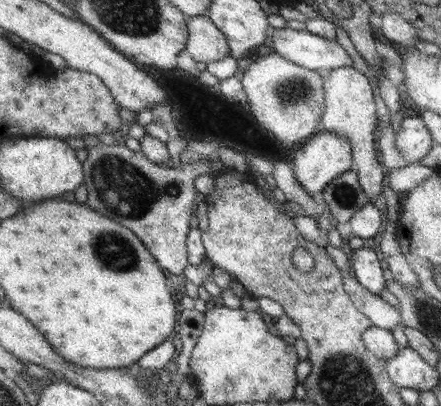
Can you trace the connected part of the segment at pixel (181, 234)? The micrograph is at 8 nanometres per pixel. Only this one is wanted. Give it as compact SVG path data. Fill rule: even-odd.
M124 144L86 148L88 155L82 166L88 190L87 204L135 233L163 270L183 274L189 266L186 244L190 215L194 214L193 204L196 202L195 179L201 175L217 176L225 171L224 165L219 160L215 162L214 158L207 165L193 162L169 168L150 162L141 151L130 150Z

